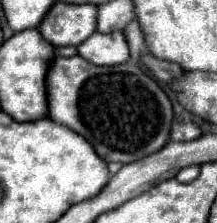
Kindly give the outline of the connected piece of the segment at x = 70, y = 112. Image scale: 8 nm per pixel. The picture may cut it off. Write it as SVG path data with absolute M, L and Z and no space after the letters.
M80 55L56 57L48 71L50 119L82 135L104 161L132 163L160 151L170 137L174 111L160 85L140 65L126 61L114 67L98 67Z

